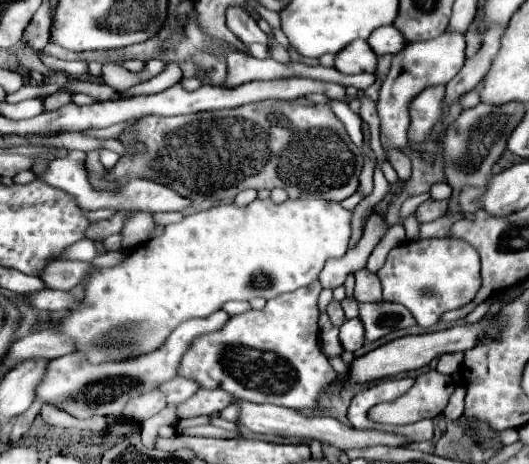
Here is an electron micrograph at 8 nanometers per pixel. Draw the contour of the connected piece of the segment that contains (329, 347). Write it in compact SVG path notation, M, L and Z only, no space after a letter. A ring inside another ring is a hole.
M335 327L331 331L327 331L327 333L320 333L319 344L321 351L325 353L325 357L337 357L337 355L343 353L341 343L337 339L337 329Z

